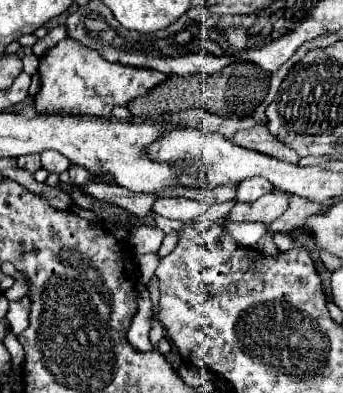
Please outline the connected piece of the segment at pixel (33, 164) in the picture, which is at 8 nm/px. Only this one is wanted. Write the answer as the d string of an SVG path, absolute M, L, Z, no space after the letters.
M38 154L36 156L20 156L20 158L16 158L16 162L18 162L20 168L24 168L24 170L28 170L32 174L40 168L40 156Z

